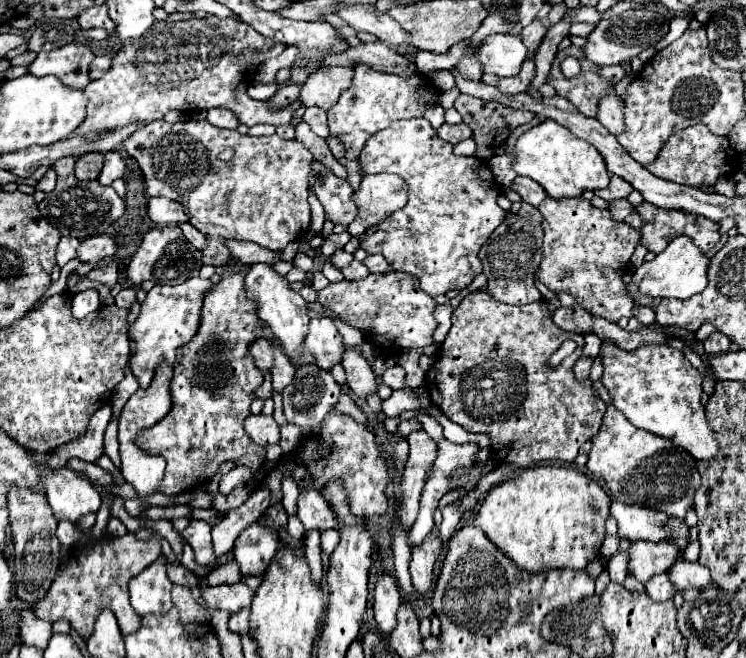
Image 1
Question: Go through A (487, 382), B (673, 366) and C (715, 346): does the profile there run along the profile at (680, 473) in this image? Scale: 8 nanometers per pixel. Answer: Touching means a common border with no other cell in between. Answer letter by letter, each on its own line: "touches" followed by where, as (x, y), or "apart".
A: touches (598, 430)
B: touches (653, 433)
C: apart

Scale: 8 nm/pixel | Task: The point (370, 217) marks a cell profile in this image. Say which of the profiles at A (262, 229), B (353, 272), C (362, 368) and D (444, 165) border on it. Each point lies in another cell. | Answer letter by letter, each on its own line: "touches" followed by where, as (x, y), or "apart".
A: apart
B: apart
C: apart
D: touches (402, 180)

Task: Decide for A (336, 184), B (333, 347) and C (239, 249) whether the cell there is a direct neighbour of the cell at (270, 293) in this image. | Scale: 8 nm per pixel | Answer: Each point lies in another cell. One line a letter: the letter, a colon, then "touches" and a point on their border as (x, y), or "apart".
A: apart
B: touches (305, 337)
C: touches (262, 262)

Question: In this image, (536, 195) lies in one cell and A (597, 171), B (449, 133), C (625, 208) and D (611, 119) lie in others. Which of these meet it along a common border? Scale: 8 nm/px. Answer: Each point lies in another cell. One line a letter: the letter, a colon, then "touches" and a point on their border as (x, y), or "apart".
A: touches (535, 181)
B: apart
C: apart
D: apart

